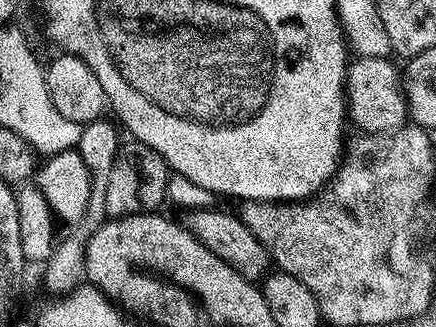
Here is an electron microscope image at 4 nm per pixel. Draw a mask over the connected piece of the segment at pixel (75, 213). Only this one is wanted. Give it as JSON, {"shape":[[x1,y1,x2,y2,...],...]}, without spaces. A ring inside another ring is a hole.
{"shape":[[67,147,62,151,56,151,46,158,43,166,41,164,34,170,33,184,39,192,41,200,47,204,47,209,40,213,34,213,27,209,27,201,23,195,17,196,17,213,20,215,20,237,21,247,28,262,46,262,47,258,53,255,57,244,55,237,55,217,63,225,74,227,79,224,79,220,85,215,85,207,90,191,90,181,85,163,82,157,74,148]]}

